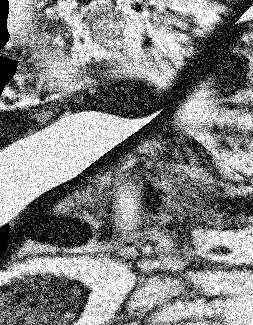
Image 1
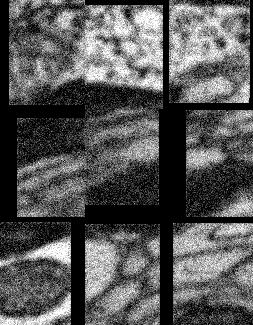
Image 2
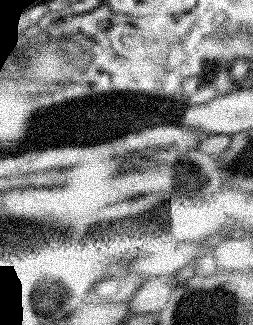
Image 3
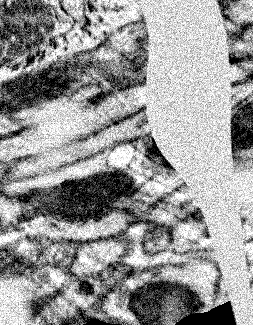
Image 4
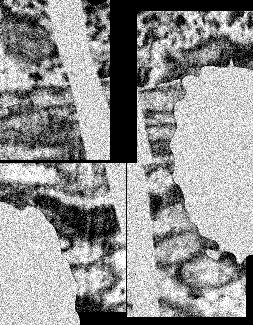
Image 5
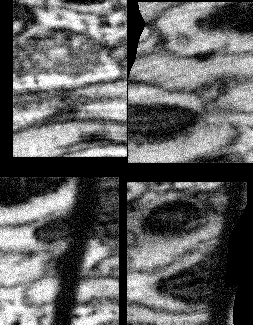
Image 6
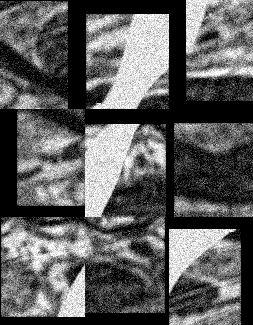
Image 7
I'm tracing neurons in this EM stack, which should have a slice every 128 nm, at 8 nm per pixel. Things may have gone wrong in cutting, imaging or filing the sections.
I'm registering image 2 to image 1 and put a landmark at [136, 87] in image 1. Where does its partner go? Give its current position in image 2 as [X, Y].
[111, 99]

